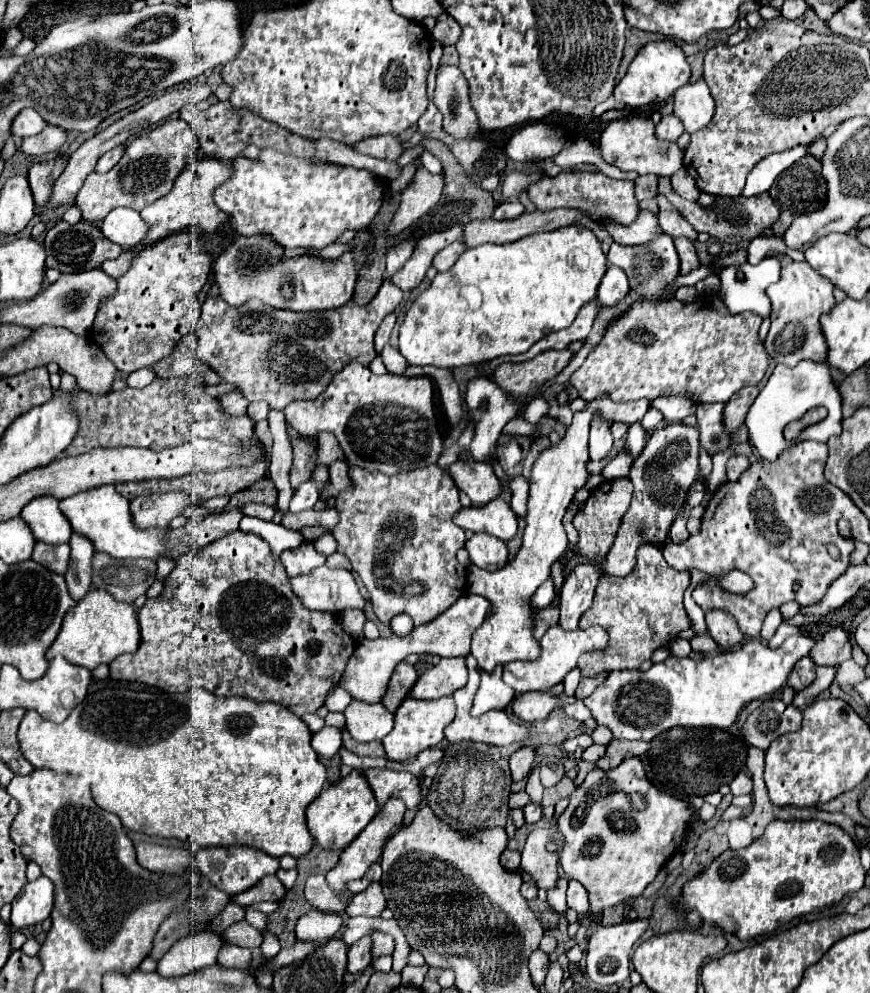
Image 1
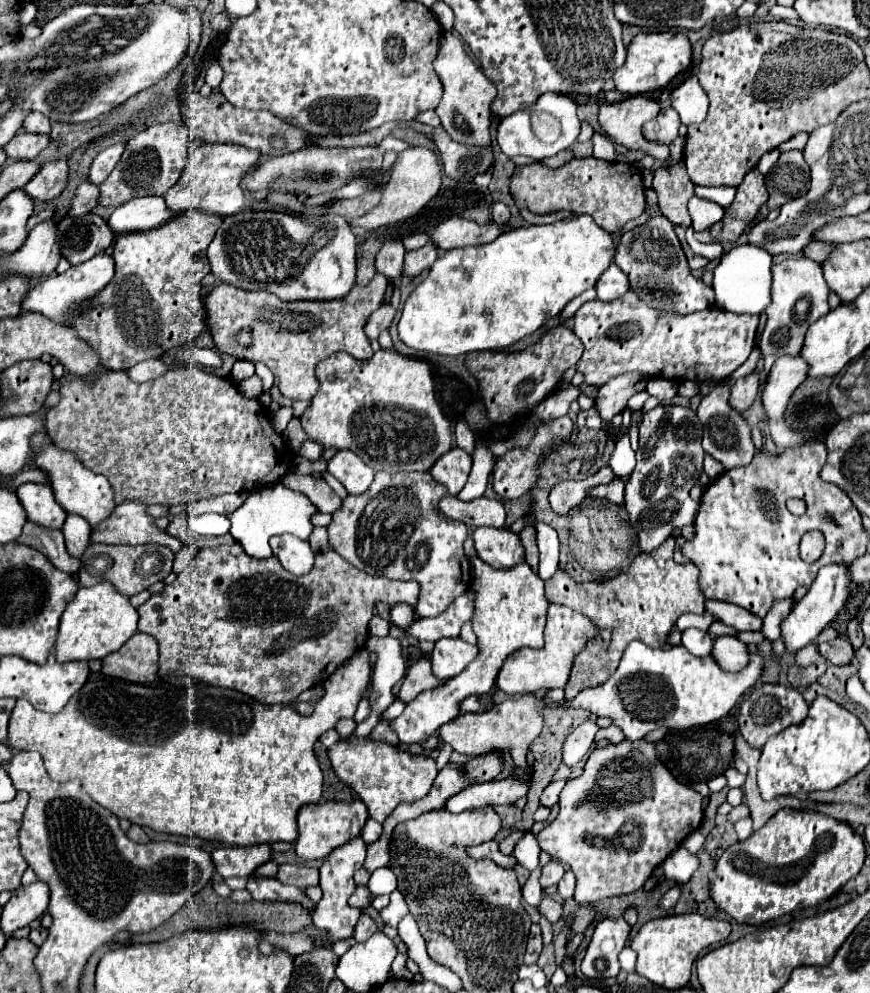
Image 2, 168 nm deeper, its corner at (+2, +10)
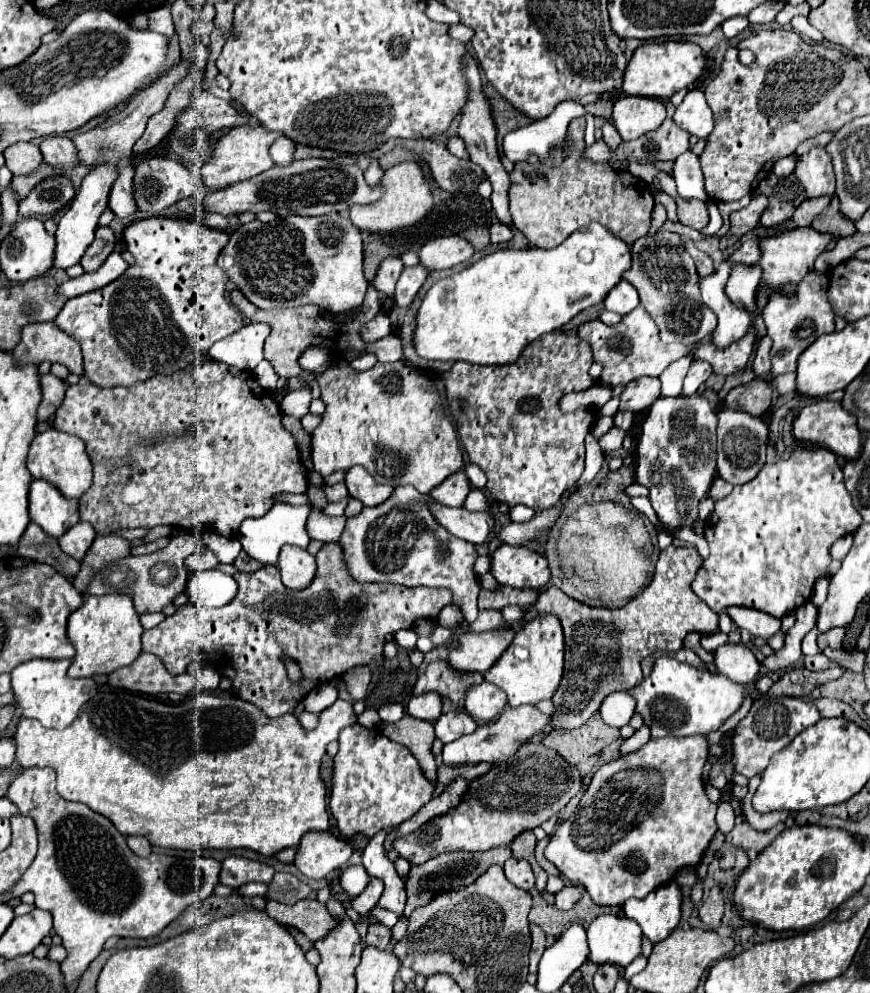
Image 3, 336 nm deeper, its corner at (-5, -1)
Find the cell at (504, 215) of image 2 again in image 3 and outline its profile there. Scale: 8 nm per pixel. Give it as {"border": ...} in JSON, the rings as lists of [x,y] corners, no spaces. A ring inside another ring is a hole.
{"border":[[[498,222],[498,224],[494,224],[494,226],[490,228],[490,238],[492,238],[494,244],[498,244],[498,242],[508,242],[508,240],[512,238],[512,228],[510,228],[508,224]]]}

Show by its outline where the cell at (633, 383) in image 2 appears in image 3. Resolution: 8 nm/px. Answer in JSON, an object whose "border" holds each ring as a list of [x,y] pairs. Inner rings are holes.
{"border":[[[640,376],[626,384],[624,392],[620,394],[620,410],[622,412],[644,412],[660,398],[660,380],[650,376]]]}

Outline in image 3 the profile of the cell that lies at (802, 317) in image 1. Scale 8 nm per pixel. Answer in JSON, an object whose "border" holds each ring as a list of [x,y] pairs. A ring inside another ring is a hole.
{"border":[[[812,270],[806,274],[806,280],[796,286],[794,294],[784,294],[782,290],[776,290],[770,294],[768,304],[764,306],[764,322],[768,328],[768,336],[772,338],[772,376],[794,372],[798,356],[822,334],[834,332],[834,310],[828,302],[828,276]]]}

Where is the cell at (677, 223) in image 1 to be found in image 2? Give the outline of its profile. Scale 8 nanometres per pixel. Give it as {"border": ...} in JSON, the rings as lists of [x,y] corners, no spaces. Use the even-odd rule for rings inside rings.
{"border":[[[681,163],[671,167],[659,167],[653,175],[653,189],[659,197],[661,213],[681,227],[691,225],[687,203],[693,197],[693,181],[687,177],[687,169]]]}

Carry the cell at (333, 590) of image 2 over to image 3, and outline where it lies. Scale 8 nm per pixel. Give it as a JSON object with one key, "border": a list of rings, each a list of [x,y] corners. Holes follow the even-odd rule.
{"border":[[[336,542],[326,544],[318,554],[318,572],[314,582],[298,592],[284,588],[280,570],[276,566],[262,566],[258,572],[236,572],[234,580],[238,592],[232,602],[220,608],[198,608],[188,602],[176,610],[176,614],[164,618],[158,626],[144,630],[144,652],[156,654],[170,674],[184,674],[186,666],[202,660],[216,664],[216,670],[232,682],[232,692],[258,706],[266,716],[278,718],[296,708],[296,704],[320,682],[330,682],[342,676],[354,666],[374,668],[374,658],[382,656],[386,638],[400,629],[410,629],[416,618],[436,618],[444,606],[450,604],[450,590],[436,588],[406,588],[396,584],[360,584],[348,576],[342,562],[342,548]],[[284,658],[294,660],[300,666],[302,680],[292,682],[286,676]]]}

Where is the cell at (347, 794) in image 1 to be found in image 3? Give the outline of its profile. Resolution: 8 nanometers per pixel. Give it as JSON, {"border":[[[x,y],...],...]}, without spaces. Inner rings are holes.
{"border":[[[310,830],[300,840],[294,866],[308,878],[326,878],[340,870],[350,860],[352,852],[352,844],[334,836],[330,830]]]}

